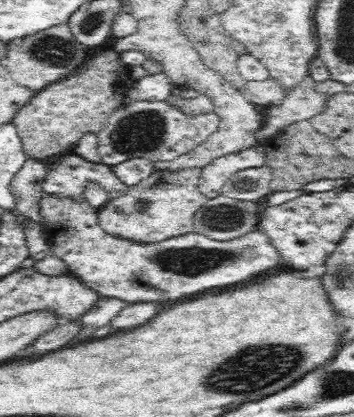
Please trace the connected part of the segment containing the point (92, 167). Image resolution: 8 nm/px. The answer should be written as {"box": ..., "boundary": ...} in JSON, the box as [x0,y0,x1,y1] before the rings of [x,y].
{"box":[41,153,129,198],"boundary":[[[76,153],[57,155],[51,158],[49,163],[48,172],[41,185],[41,190],[46,194],[84,198],[83,189],[88,180],[96,180],[110,193],[126,191],[129,188],[117,178],[114,167],[91,163]]]}

